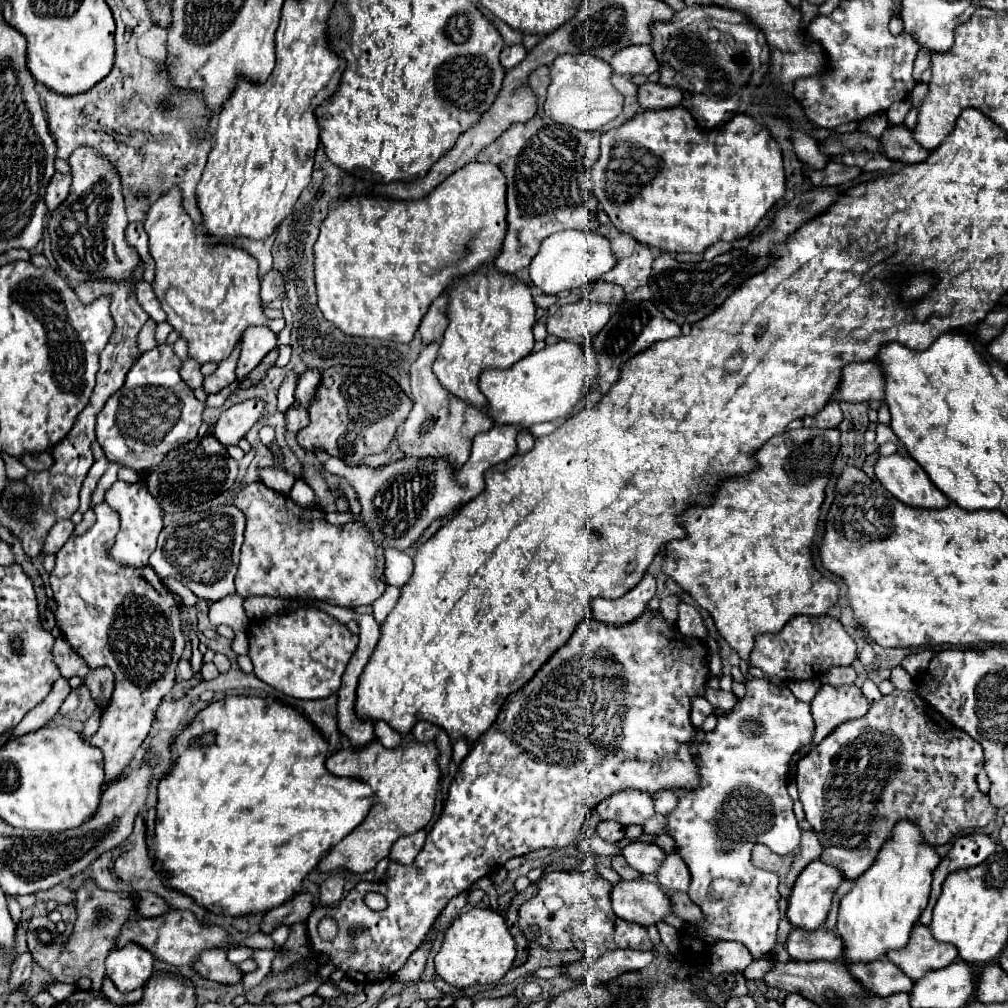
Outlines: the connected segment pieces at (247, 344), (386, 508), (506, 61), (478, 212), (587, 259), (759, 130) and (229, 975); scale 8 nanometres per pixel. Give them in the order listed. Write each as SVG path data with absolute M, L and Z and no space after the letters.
M252 326L242 334L242 352L238 358L236 378L242 380L250 370L254 370L260 360L274 350L278 344L278 336L268 326Z
M504 424L504 426L494 426L488 432L482 432L480 436L474 436L470 458L460 468L454 468L450 460L432 458L432 456L426 456L424 460L402 458L378 468L348 466L342 460L330 458L324 464L324 468L348 480L348 484L354 488L358 496L362 512L360 516L356 516L352 510L344 514L342 512L326 514L326 520L330 524L358 522L368 530L376 546L396 548L400 552L406 552L418 542L422 532L432 526L432 522L452 516L456 508L464 506L466 502L470 502L482 492L484 472L516 454L516 434L518 434L516 426Z
M514 44L514 46L506 46L502 48L502 54L500 54L500 62L504 68L512 68L516 64L520 64L520 60L524 60L526 56L526 50L522 44Z
M472 162L466 164L464 168L460 168L458 172L454 172L452 176L448 176L440 186L436 186L426 198L422 200L412 200L412 202L400 202L400 200L386 200L386 198L376 198L376 196L356 196L350 200L338 200L336 204L330 206L330 214L328 218L322 222L320 228L320 236L314 244L314 256L316 256L316 288L318 288L318 306L324 314L324 318L328 322L332 322L336 328L340 328L344 334L348 336L358 336L358 338L380 338L380 340L394 340L394 342L402 342L408 344L424 314L428 312L432 300L436 300L456 278L466 276L476 272L478 268L482 268L484 264L490 264L498 258L502 244L504 244L504 236L508 232L508 222L506 222L506 176L502 174L502 170L494 164L480 164L480 162Z
M564 230L558 234L548 236L532 264L528 266L530 280L536 288L540 288L544 294L560 294L568 292L572 288L580 288L584 284L596 282L606 272L610 272L616 266L616 256L612 252L612 244L608 236L586 232L586 230Z
M681 105L668 108L664 112L640 110L626 124L604 132L602 140L600 140L600 158L592 166L592 182L594 182L594 194L596 194L598 202L600 202L600 208L610 216L610 222L620 232L626 232L626 234L634 236L640 244L648 244L648 246L660 248L664 252L690 252L690 254L702 254L708 246L720 242L720 240L732 242L732 240L748 236L758 226L758 222L768 214L768 210L778 202L778 198L782 198L784 192L786 192L786 178L784 178L780 148L778 148L774 136L770 134L770 130L762 122L754 120L748 114L736 114L722 128L702 134L700 128L696 126L696 120L692 118L692 113Z
M214 948L214 950L202 952L198 962L194 964L194 970L198 974L202 974L204 978L222 982L222 984L240 984L242 976L244 976L244 972L226 958L224 948Z

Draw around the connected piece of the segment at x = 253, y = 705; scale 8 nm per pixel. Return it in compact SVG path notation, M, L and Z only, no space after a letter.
M226 696L224 700L208 704L202 712L196 714L194 722L176 738L172 744L172 756L174 756L174 768L172 772L160 780L158 784L158 806L156 806L156 840L154 840L154 856L160 864L162 872L166 874L166 886L178 888L180 892L186 892L192 896L200 906L230 914L230 916L244 916L244 914L256 914L256 912L268 912L272 908L278 908L280 904L294 898L304 878L320 864L320 860L344 838L348 836L356 826L364 822L368 816L374 796L372 786L364 784L356 778L344 778L334 776L326 768L326 758L330 752L328 740L316 732L316 726L298 710L294 710L288 704L280 704L278 700L258 698L258 696Z

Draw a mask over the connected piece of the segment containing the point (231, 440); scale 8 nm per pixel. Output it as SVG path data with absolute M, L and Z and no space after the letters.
M248 398L240 404L230 406L220 414L220 418L214 424L214 436L224 444L238 444L240 438L246 436L246 432L262 418L262 412L266 408L264 398Z

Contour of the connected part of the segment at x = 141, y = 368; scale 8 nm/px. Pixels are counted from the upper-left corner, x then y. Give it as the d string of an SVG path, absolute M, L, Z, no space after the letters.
M166 342L158 344L154 350L140 354L136 364L128 372L124 386L108 398L106 406L98 414L96 438L110 462L116 462L120 466L126 466L126 468L132 468L138 472L148 470L148 468L158 466L170 450L176 450L198 436L198 430L202 424L202 412L204 412L206 404L194 396L194 392L192 392L192 388L188 388L188 384L184 384L184 380L180 376L180 364L182 364L182 360L174 354L172 344L166 344Z

